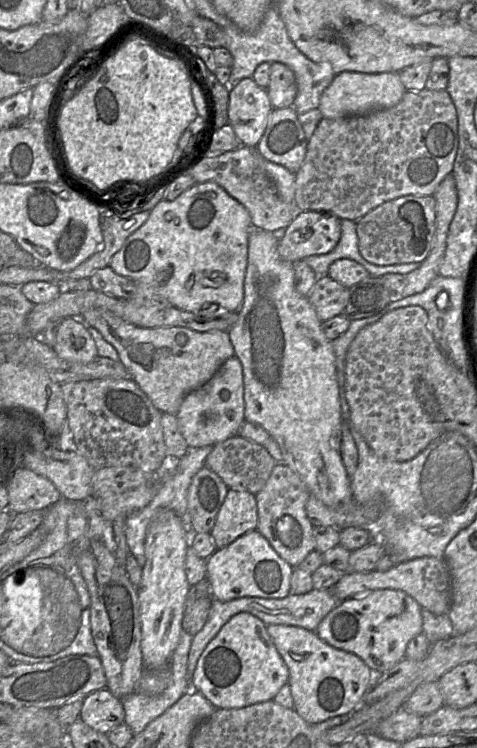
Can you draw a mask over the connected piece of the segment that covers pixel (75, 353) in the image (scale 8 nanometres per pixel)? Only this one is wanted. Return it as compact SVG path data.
M74 318L61 321L52 349L63 360L83 364L92 362L98 356L91 335Z

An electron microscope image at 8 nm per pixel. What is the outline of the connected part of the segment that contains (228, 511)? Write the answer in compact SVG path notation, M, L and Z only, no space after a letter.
M229 489L210 535L216 547L220 549L245 533L255 530L257 524L255 495L248 491Z

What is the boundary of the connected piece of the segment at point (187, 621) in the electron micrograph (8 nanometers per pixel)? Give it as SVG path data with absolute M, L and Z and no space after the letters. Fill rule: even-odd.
M208 581L190 586L185 600L182 629L193 637L203 628L213 601Z

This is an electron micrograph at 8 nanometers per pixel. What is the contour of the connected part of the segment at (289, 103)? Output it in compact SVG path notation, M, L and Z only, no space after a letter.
M271 63L267 93L273 109L292 107L297 95L297 83L293 71L282 63Z

